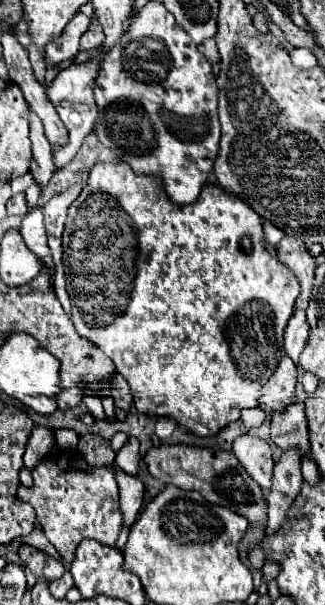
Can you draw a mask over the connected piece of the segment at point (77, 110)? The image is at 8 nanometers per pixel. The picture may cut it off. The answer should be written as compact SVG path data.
M99 61L85 63L85 65L71 65L67 69L61 69L59 75L45 89L49 101L53 103L55 111L59 113L61 121L67 125L69 135L71 135L71 141L54 154L53 162L55 169L67 165L78 152L83 139L93 131L95 119L97 119L97 105L95 105L95 99L93 99L93 87L95 87L97 69L99 69Z

